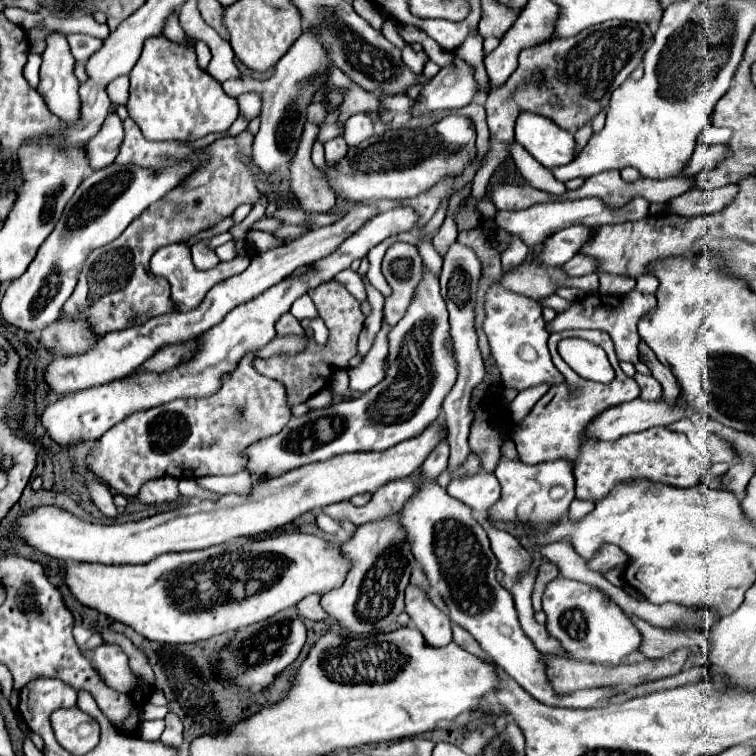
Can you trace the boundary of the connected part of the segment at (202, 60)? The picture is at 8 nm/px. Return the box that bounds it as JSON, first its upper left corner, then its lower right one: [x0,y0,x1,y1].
[195,42,211,70]

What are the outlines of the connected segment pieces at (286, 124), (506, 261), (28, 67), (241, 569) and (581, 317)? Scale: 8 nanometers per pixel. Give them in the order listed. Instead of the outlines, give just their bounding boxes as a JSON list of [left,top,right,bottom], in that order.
[[223,32,329,176],[501,236,529,268],[23,53,42,88],[63,532,349,644],[547,290,657,364]]

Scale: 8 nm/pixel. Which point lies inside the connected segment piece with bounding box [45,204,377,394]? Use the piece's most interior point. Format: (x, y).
(116, 355)

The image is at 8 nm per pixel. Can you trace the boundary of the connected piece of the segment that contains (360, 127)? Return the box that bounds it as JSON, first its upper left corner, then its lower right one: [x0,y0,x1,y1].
[345,112,373,146]

